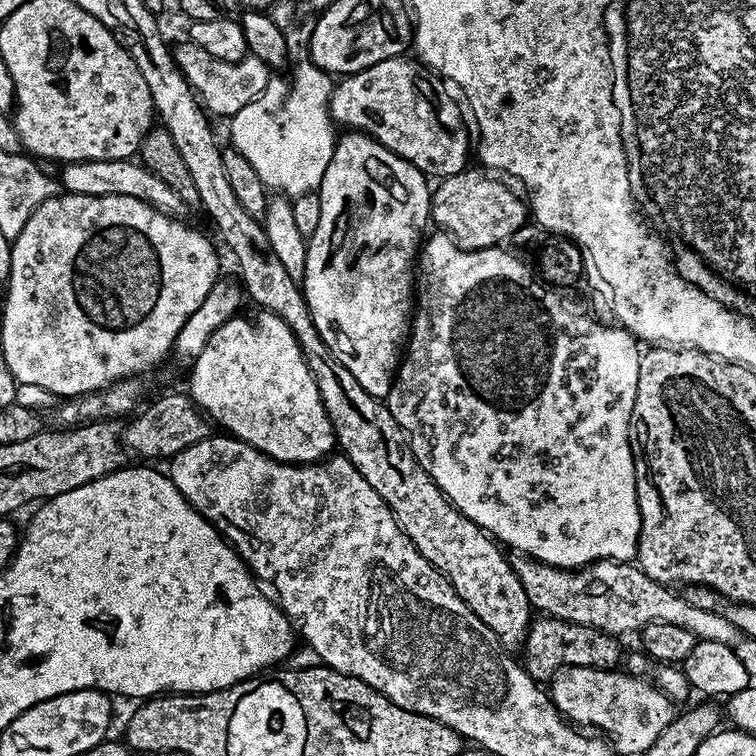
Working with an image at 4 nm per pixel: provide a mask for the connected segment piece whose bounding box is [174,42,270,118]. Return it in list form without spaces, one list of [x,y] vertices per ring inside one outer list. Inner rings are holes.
[[[191,42],[183,43],[175,45],[176,64],[184,71],[186,82],[196,93],[200,103],[213,117],[231,118],[234,114],[238,114],[238,110],[242,110],[242,106],[250,106],[250,102],[257,100],[262,90],[266,90],[270,69],[258,57],[249,54],[241,58],[237,64],[222,62],[214,58],[214,54],[206,54],[202,46]]]

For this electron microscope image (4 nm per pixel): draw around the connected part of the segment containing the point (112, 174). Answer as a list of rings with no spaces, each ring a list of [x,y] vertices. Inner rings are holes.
[[[94,159],[64,164],[58,172],[60,187],[64,192],[90,194],[91,196],[126,196],[146,201],[169,216],[182,218],[187,215],[185,203],[174,194],[157,175],[134,160]]]

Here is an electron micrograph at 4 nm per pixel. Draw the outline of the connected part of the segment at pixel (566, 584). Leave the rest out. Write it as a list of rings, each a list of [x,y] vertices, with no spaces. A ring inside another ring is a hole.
[[[517,555],[512,569],[518,574],[526,590],[526,598],[537,613],[552,616],[556,620],[574,622],[597,628],[620,638],[623,632],[639,633],[647,624],[673,624],[690,630],[697,640],[736,645],[742,638],[738,626],[726,618],[720,610],[702,610],[688,601],[687,595],[678,593],[669,585],[651,580],[632,562],[597,560],[582,568],[555,568],[534,560],[530,556]]]

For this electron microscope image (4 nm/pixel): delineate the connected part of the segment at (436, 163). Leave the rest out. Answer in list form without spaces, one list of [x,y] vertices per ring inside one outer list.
[[[401,54],[394,58],[386,58],[374,66],[361,72],[354,72],[345,76],[340,85],[331,89],[328,97],[328,115],[337,125],[345,124],[345,129],[353,132],[363,132],[366,136],[373,136],[386,150],[406,158],[410,166],[414,166],[424,176],[429,178],[443,178],[453,176],[469,167],[468,160],[468,132],[460,125],[460,120],[452,111],[456,104],[447,100],[440,93],[435,84],[433,73],[425,68],[419,60]]]

